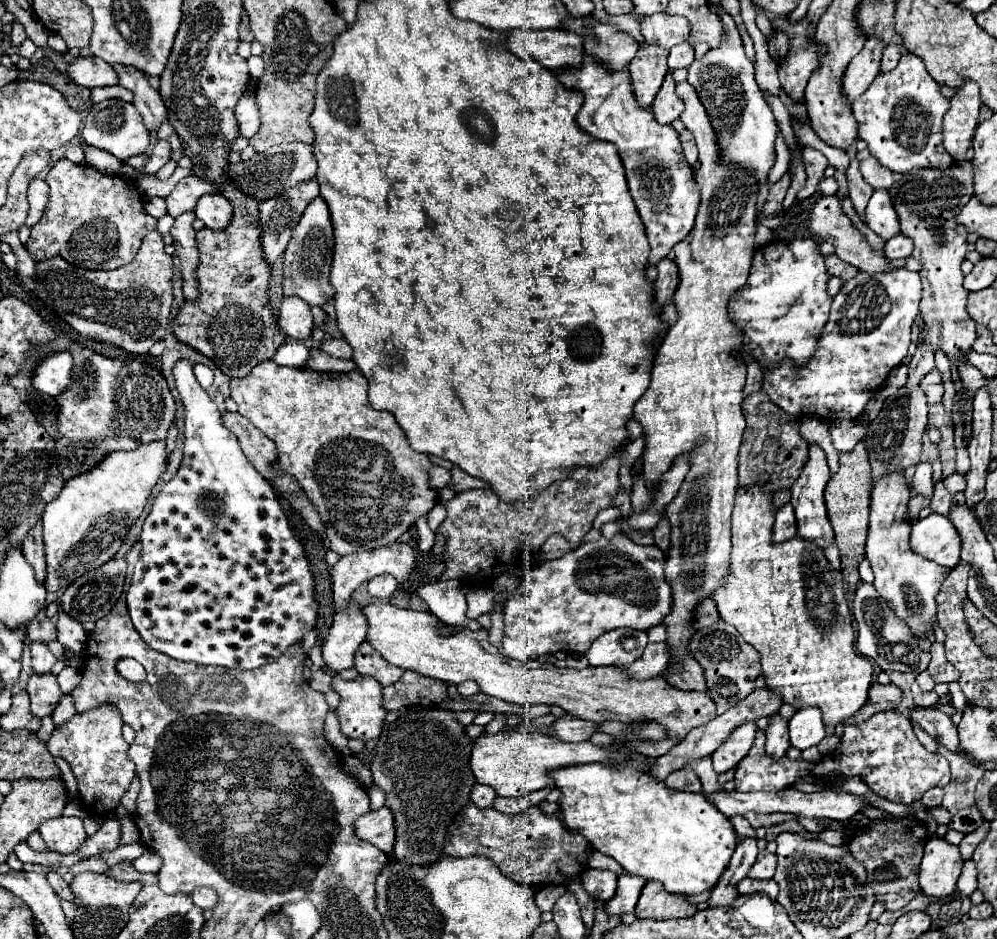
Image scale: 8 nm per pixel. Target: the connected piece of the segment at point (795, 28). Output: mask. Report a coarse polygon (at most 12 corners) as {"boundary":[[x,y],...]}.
{"boundary":[[769,16],[789,36],[779,64],[783,92],[805,100],[805,86],[825,52],[809,20],[789,24]]}

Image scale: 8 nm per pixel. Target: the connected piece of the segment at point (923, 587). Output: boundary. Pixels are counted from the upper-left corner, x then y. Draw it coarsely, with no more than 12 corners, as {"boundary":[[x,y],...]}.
{"boundary":[[905,472],[873,484],[875,590],[915,638],[933,638],[949,568],[911,550]]}

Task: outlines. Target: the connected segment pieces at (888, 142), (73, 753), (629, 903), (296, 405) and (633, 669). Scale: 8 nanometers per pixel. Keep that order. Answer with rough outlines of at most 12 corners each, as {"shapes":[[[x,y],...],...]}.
{"shapes":[[[905,52],[853,102],[859,138],[893,172],[949,168],[949,100]],[[103,702],[61,724],[49,752],[71,766],[95,818],[135,776],[123,720]],[[623,872],[607,914],[631,912],[647,880]],[[361,372],[231,380],[339,556],[437,504]],[[649,642],[629,666],[637,680],[659,676],[669,664],[665,642]]]}

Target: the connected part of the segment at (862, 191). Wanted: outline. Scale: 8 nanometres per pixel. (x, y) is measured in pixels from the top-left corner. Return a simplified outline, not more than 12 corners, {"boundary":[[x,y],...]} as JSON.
{"boundary":[[859,160],[847,170],[849,198],[865,222],[865,208],[875,192],[863,180]]}

